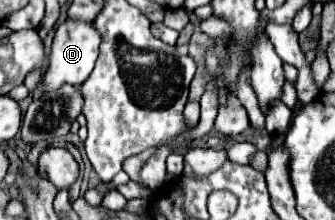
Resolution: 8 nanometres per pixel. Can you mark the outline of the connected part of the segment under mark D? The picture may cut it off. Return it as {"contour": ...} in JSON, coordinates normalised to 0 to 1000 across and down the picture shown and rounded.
{"contour":[[[215,82],[185,100],[173,118],[161,191],[155,191],[149,291],[143,291],[131,355],[125,355],[131,364],[125,418],[173,409],[185,382],[245,382],[281,309],[281,282],[293,264],[293,209],[299,209],[299,155],[287,145],[287,127],[275,127],[275,100],[215,91]]]}

